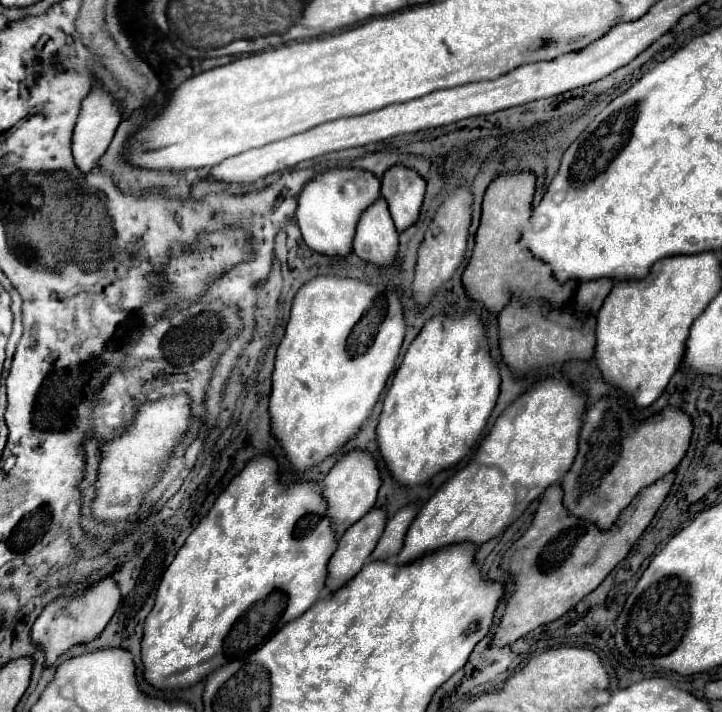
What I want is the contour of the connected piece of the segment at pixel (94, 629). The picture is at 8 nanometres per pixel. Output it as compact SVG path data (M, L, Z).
M112 577L98 581L84 593L64 595L64 597L58 597L56 601L52 601L50 605L46 605L44 611L40 613L40 617L34 621L32 631L30 631L32 643L44 651L44 657L46 657L44 665L50 667L68 649L96 639L104 631L108 621L112 619L118 605L120 605L120 589Z

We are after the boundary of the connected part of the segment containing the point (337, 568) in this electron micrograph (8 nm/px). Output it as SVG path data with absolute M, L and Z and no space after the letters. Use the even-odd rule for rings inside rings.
M372 509L368 517L364 517L364 521L358 521L358 525L352 525L352 529L348 529L344 537L340 537L336 551L328 561L328 577L326 577L328 593L338 591L362 569L372 549L376 547L380 533L384 531L384 525L386 513L382 509Z

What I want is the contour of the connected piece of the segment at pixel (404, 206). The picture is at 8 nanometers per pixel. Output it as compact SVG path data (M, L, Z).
M398 165L388 169L382 177L382 197L388 203L398 233L406 231L418 221L424 191L426 181L412 169Z

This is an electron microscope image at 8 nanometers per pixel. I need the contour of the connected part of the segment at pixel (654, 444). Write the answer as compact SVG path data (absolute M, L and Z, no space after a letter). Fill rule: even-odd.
M618 399L598 401L584 417L574 465L560 479L568 515L582 517L608 531L622 509L644 487L650 487L678 467L688 451L690 435L690 417L676 407L666 407L646 423L634 423Z

